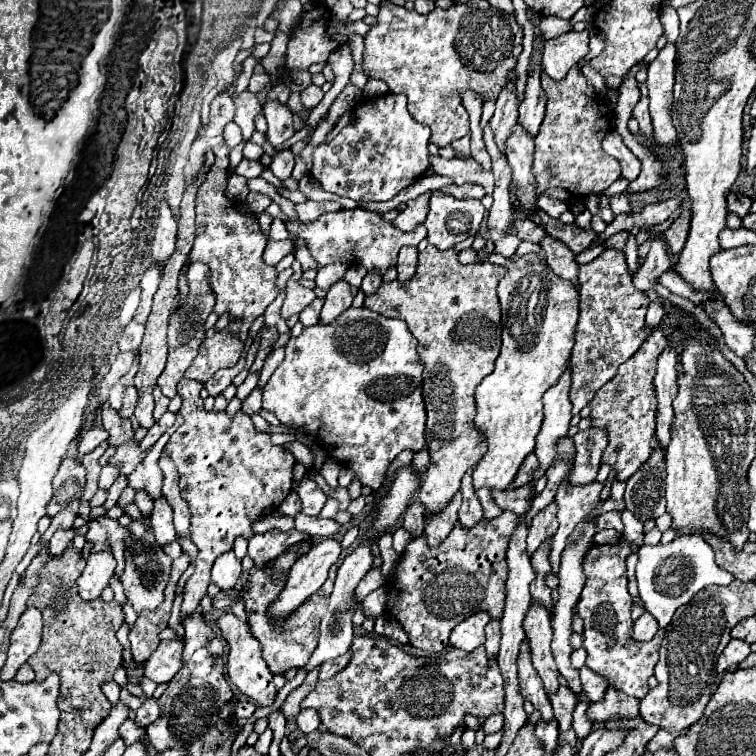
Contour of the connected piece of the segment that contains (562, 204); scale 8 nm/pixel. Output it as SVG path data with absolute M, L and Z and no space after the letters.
M540 195L540 199L538 199L538 207L540 207L542 211L546 211L552 219L560 219L560 215L562 215L564 211L568 211L568 205L570 205L570 203L567 200L550 199L550 197L546 197L546 195Z

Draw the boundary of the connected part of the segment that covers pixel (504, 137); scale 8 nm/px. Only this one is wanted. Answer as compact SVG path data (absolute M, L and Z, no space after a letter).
M516 73L510 75L510 85L500 91L498 99L496 99L496 109L494 115L490 119L490 127L494 131L494 139L496 145L500 147L500 151L504 153L504 141L508 141L508 135L512 133L512 127L518 123L518 99L516 99Z

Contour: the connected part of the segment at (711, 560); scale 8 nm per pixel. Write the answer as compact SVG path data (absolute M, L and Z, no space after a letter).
M684 535L674 539L668 545L642 545L638 551L640 559L638 559L638 591L640 591L640 599L646 607L648 613L652 613L662 627L666 627L674 615L674 611L688 603L700 589L704 589L709 585L730 585L736 577L728 571L724 571L722 567L718 567L715 562L715 553L708 543L700 537L700 535Z

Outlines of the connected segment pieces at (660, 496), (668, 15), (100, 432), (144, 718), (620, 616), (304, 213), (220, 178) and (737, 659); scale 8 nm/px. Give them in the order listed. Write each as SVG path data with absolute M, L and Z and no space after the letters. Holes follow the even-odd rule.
M654 445L654 453L632 475L632 479L626 481L626 493L624 493L626 509L640 521L658 519L666 513L664 509L664 451Z
M670 5L662 7L660 21L662 21L662 27L664 27L664 37L670 43L674 43L676 37L678 37L678 13L676 13L676 9L670 7Z
M94 425L92 429L88 429L80 439L78 439L78 453L80 457L94 451L102 441L108 439L108 433L100 427L100 425Z
M150 697L150 699L146 699L146 701L142 703L142 707L136 711L136 725L138 725L138 727L148 727L150 723L154 723L154 721L158 719L158 715L160 715L160 705L156 703L154 697Z
M620 541L614 545L594 545L584 561L586 585L578 601L578 615L584 619L584 649L588 653L586 667L602 675L608 687L616 687L626 695L644 699L648 695L648 679L654 673L658 661L658 649L664 633L658 631L648 643L632 643L632 617L630 605L632 597L628 593L626 579L626 557L630 555L630 545ZM614 641L614 645L610 645Z
M306 201L302 205L296 205L296 211L298 211L298 217L302 223L314 223L320 215L330 213L330 211L338 211L340 207L342 207L340 203L332 203L332 201L322 201L322 203Z
M228 91L214 97L210 103L210 123L204 129L200 137L192 143L190 159L184 169L186 183L196 181L196 175L200 173L200 167L204 165L206 151L214 151L214 165L208 169L204 181L198 187L196 197L196 239L194 247L188 253L188 263L202 261L210 269L212 279L212 293L216 297L214 313L222 315L228 313L232 319L242 321L240 339L246 341L250 323L264 313L264 309L278 297L276 289L276 267L270 267L262 261L262 251L268 243L266 233L262 233L258 219L254 213L244 213L238 203L232 203L226 197L226 183L228 183L228 147L222 137L222 129L228 121L234 117L234 101L228 95Z
M730 639L730 643L726 645L726 649L718 657L716 671L718 673L724 673L730 665L742 663L748 655L750 655L750 643L742 641L742 639Z

